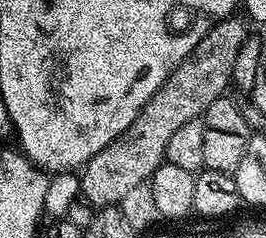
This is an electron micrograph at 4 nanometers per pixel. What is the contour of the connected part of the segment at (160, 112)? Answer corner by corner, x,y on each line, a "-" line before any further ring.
223,18
215,24
200,40
200,44
192,48
190,55
172,71
168,80
160,84
152,100
144,104
140,116
128,124
126,131
116,136
108,148
96,152
96,156
92,156
92,160
81,167
80,194
87,206
117,206
125,203
125,198
137,186
145,187
156,168
166,161
168,140
172,140
172,135
183,124
188,124
188,120
201,118
212,100
223,97
229,91
226,89
231,89
232,68
236,68
236,56
248,37
247,23
239,18

